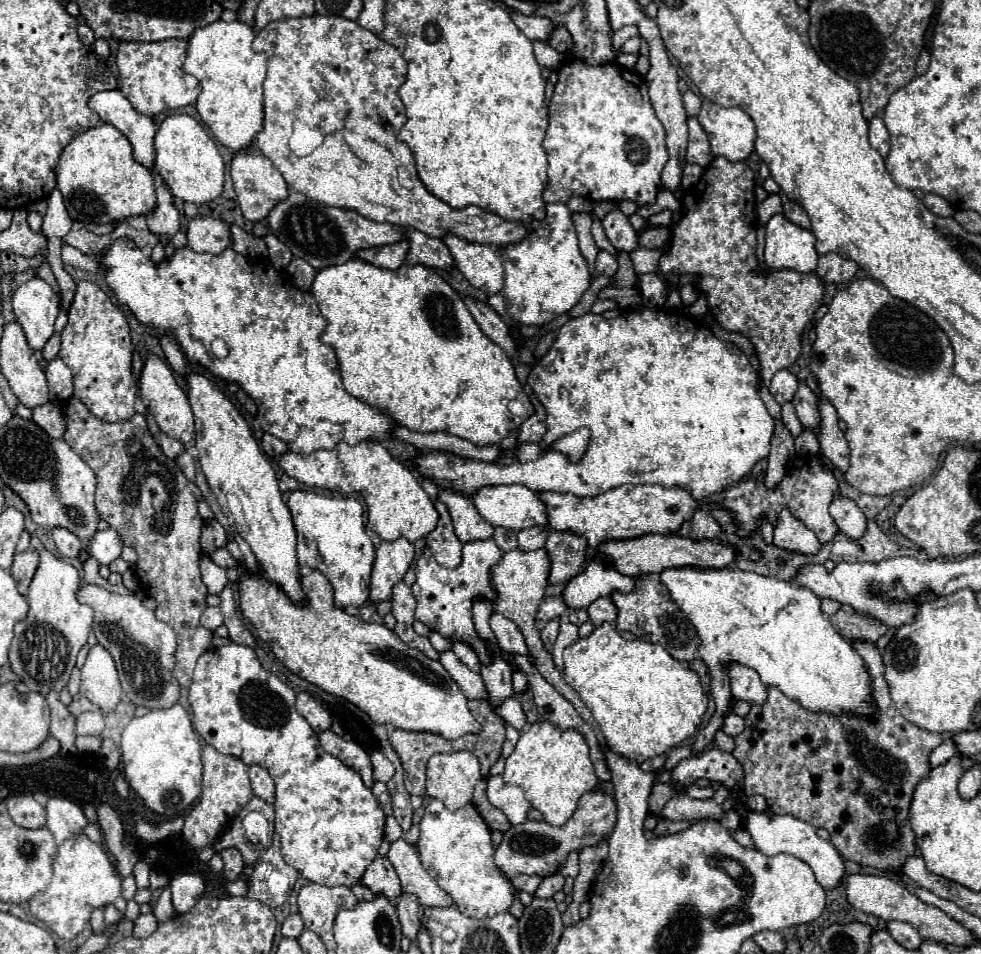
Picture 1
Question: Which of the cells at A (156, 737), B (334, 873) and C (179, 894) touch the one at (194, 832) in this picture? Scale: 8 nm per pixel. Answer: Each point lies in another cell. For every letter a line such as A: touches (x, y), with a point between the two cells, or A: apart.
A: touches (202, 773)
B: touches (227, 755)
C: apart

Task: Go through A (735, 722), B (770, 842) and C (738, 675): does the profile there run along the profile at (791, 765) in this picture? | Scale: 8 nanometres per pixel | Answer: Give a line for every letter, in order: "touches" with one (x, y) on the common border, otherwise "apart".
A: touches (743, 728)
B: touches (793, 817)
C: touches (764, 701)

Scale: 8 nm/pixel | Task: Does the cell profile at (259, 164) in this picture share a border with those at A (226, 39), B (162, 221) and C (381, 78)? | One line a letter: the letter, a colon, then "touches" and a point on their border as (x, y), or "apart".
A: touches (244, 150)
B: apart
C: touches (275, 167)

